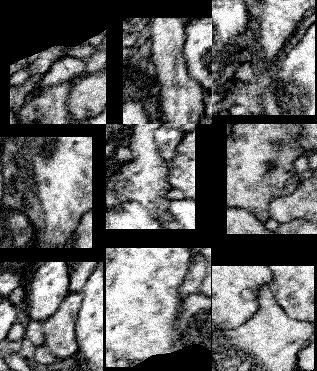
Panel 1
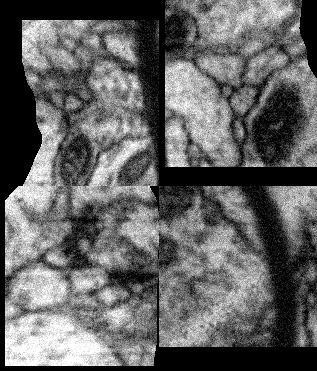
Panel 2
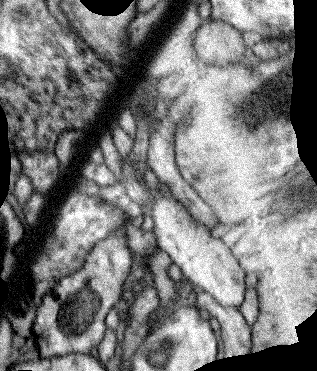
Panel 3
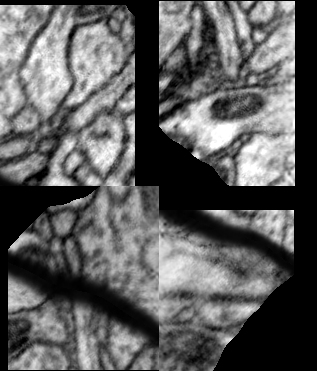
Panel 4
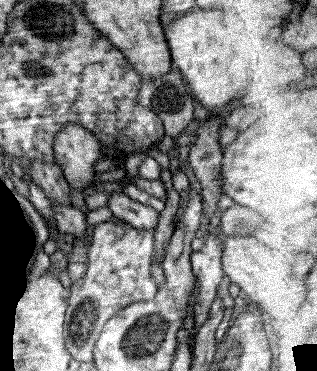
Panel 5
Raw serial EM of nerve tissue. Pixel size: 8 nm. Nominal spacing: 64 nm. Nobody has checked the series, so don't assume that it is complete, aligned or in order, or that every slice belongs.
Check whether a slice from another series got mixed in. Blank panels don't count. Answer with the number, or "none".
1

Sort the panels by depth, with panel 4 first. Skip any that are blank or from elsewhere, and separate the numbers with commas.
4, 2, 5, 3

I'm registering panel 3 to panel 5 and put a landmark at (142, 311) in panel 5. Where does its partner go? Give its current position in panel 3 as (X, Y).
(75, 287)

